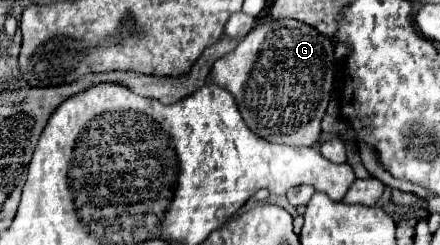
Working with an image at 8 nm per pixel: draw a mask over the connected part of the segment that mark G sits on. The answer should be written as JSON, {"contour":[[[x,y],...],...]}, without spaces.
{"contour":[[[271,20],[253,28],[233,52],[213,64],[211,82],[231,92],[243,122],[263,140],[289,146],[315,146],[321,134],[321,118],[329,104],[329,92],[333,90],[335,68],[333,42],[327,36],[297,20]]]}

